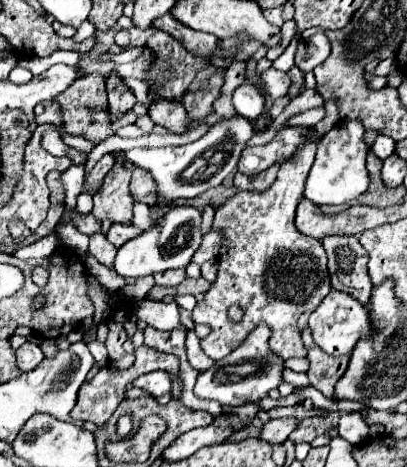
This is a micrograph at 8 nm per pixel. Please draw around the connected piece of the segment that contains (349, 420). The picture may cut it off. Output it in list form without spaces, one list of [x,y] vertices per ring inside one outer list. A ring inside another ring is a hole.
[[[346,413],[338,421],[338,435],[348,443],[358,445],[368,437],[368,425],[360,413]]]

